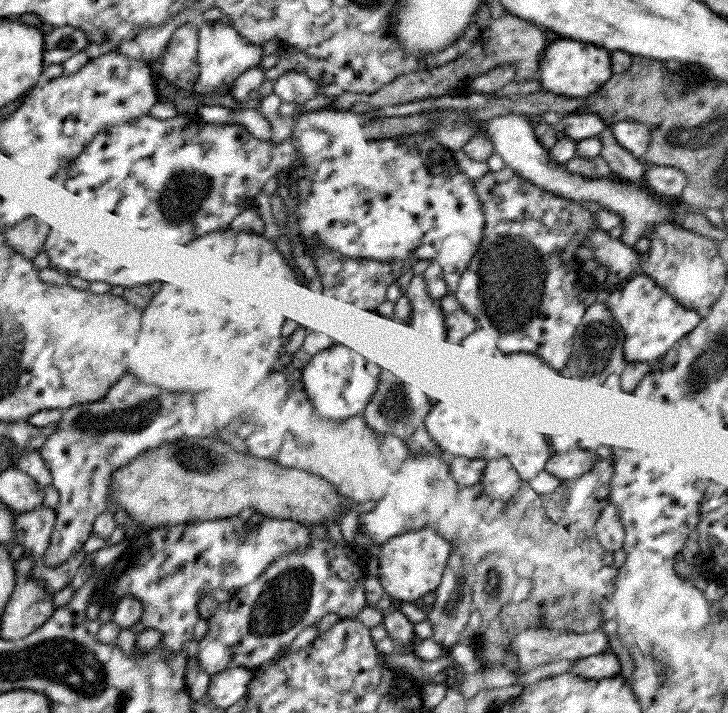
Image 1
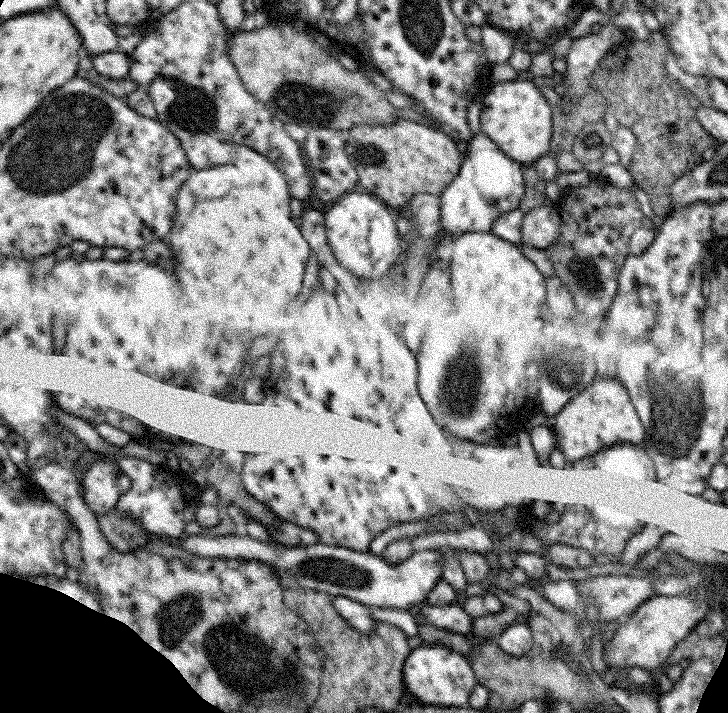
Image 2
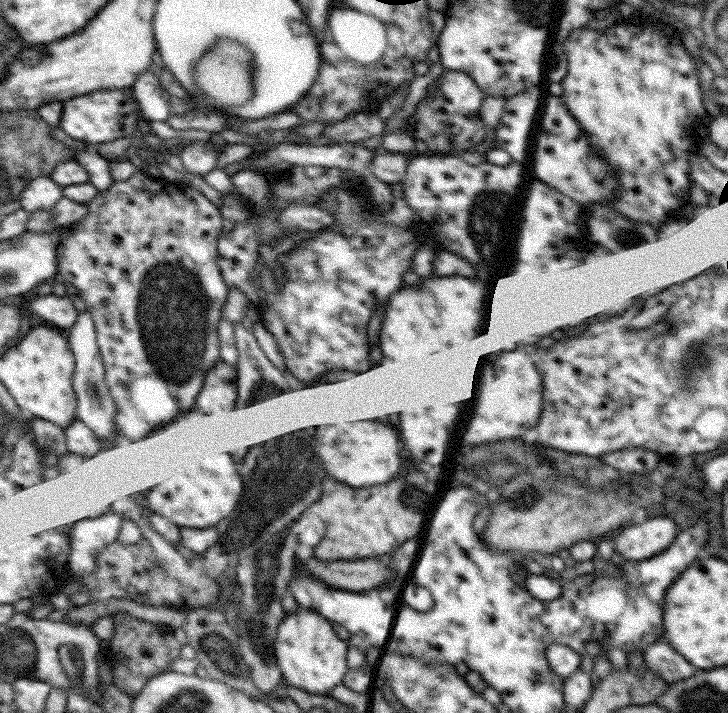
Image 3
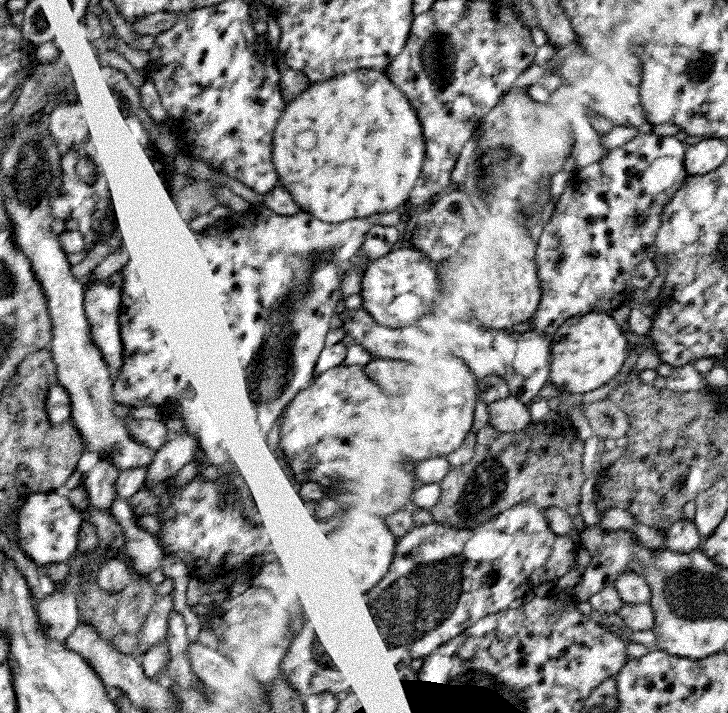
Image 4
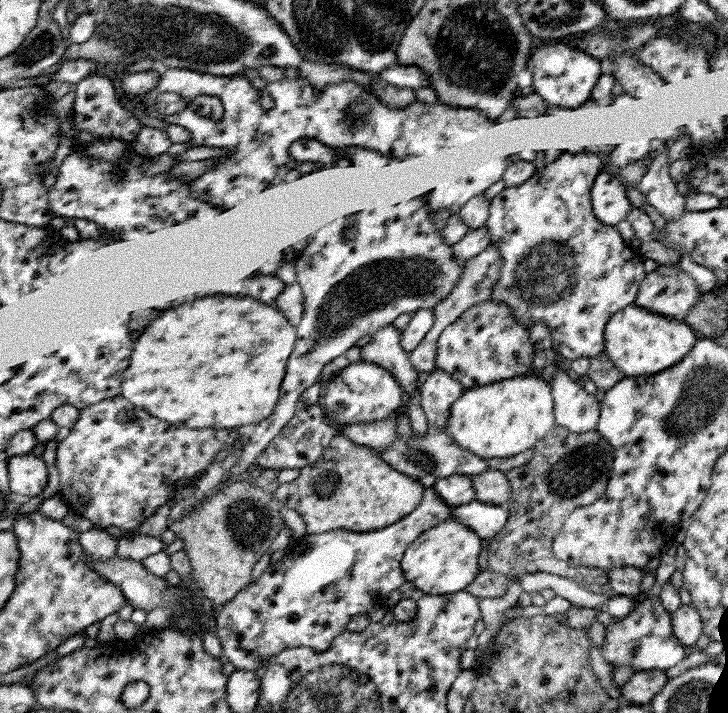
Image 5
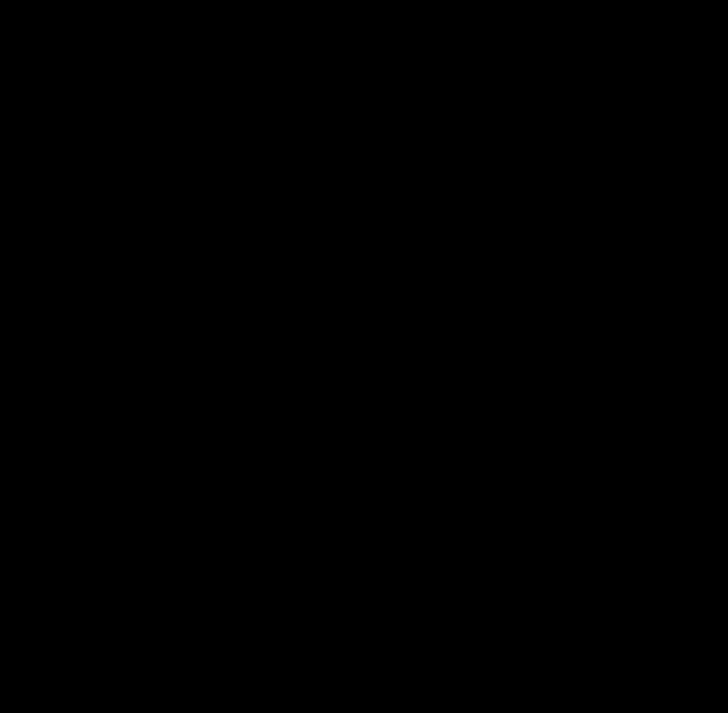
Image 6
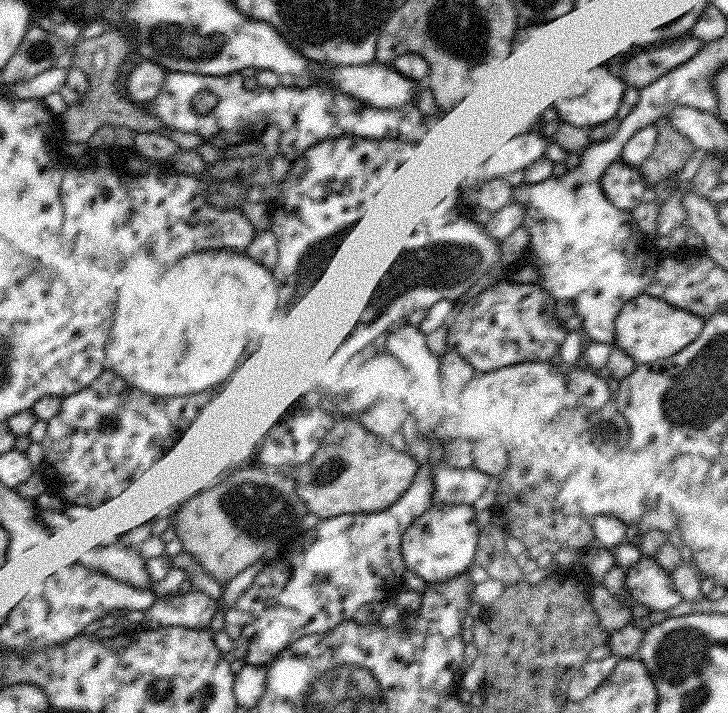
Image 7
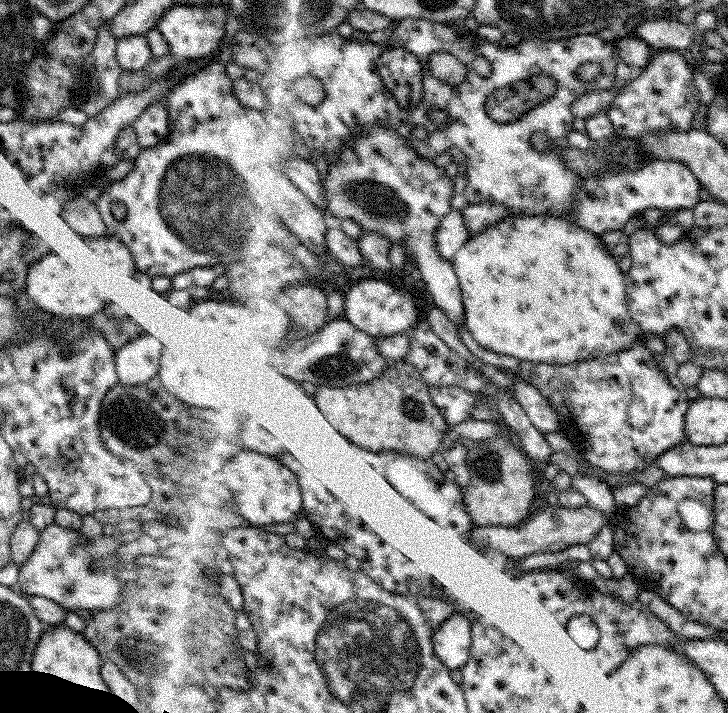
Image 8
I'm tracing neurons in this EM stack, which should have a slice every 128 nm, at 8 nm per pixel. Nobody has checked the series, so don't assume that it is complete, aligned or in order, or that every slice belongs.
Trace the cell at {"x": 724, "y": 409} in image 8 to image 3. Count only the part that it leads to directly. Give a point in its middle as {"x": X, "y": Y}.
{"x": 641, "y": 541}

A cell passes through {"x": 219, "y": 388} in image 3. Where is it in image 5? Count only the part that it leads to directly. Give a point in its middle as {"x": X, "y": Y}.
{"x": 440, "y": 391}

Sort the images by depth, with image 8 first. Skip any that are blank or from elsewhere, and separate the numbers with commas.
8, 5, 7, 4, 2, 1, 3

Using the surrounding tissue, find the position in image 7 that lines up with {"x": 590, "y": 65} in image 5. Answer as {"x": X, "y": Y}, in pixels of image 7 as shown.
{"x": 616, "y": 90}

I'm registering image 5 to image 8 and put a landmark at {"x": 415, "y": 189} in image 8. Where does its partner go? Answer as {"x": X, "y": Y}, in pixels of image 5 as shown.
{"x": 342, "y": 269}

